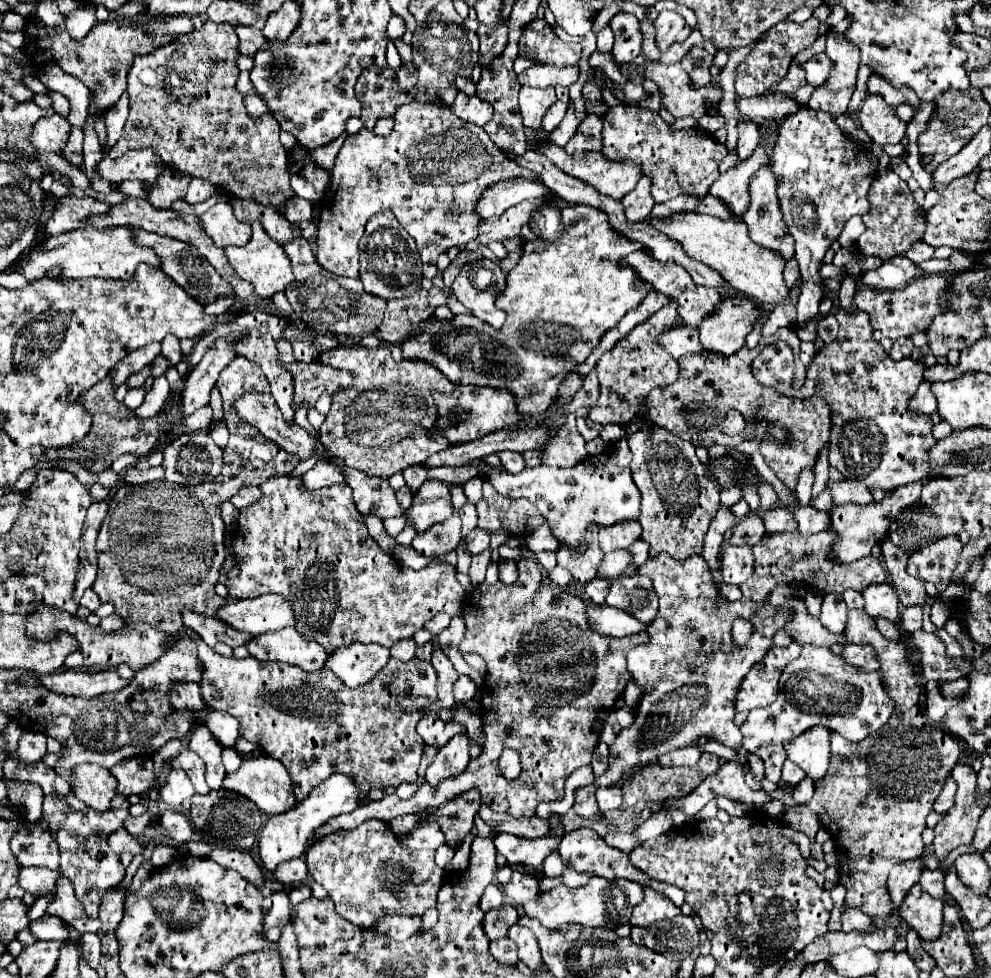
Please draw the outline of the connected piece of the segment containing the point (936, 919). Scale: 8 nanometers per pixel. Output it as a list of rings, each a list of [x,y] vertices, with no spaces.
[[[915,884],[907,898],[903,898],[903,906],[899,906],[899,916],[919,934],[921,940],[935,940],[941,934],[943,926],[943,900],[931,898],[919,884]]]

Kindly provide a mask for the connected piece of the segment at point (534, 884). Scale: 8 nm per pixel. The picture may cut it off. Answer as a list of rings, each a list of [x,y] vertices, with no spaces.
[[[513,872],[511,880],[503,886],[503,892],[507,894],[507,898],[515,906],[521,906],[521,904],[525,904],[529,900],[539,898],[539,894],[541,894],[539,884],[541,884],[541,878],[537,878],[537,876],[523,874],[523,872]]]

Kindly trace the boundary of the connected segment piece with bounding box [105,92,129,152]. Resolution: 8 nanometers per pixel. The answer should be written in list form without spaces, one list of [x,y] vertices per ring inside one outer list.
[[[123,92],[119,102],[113,106],[113,110],[105,114],[105,124],[107,124],[107,132],[109,132],[109,144],[105,146],[105,152],[121,136],[121,130],[123,130],[123,124],[127,120],[127,116],[129,116],[129,98],[127,98],[127,92]]]

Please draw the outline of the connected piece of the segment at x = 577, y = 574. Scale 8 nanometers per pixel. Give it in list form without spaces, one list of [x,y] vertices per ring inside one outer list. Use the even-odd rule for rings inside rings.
[[[593,546],[581,554],[571,554],[567,550],[557,552],[557,564],[567,568],[571,572],[573,580],[577,580],[581,584],[587,584],[597,576],[597,568],[599,568],[601,560],[603,560],[603,552]]]

